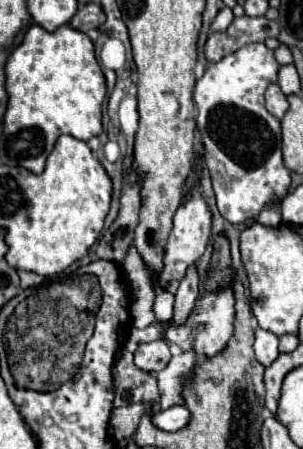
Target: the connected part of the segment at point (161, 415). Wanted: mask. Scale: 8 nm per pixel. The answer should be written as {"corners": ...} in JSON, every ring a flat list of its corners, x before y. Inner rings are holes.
{"corners":[[176,406,176,408,166,408,166,410,158,410,150,416,152,424,160,430,166,432,176,432,180,428,184,428,190,420,190,412,184,406]]}

